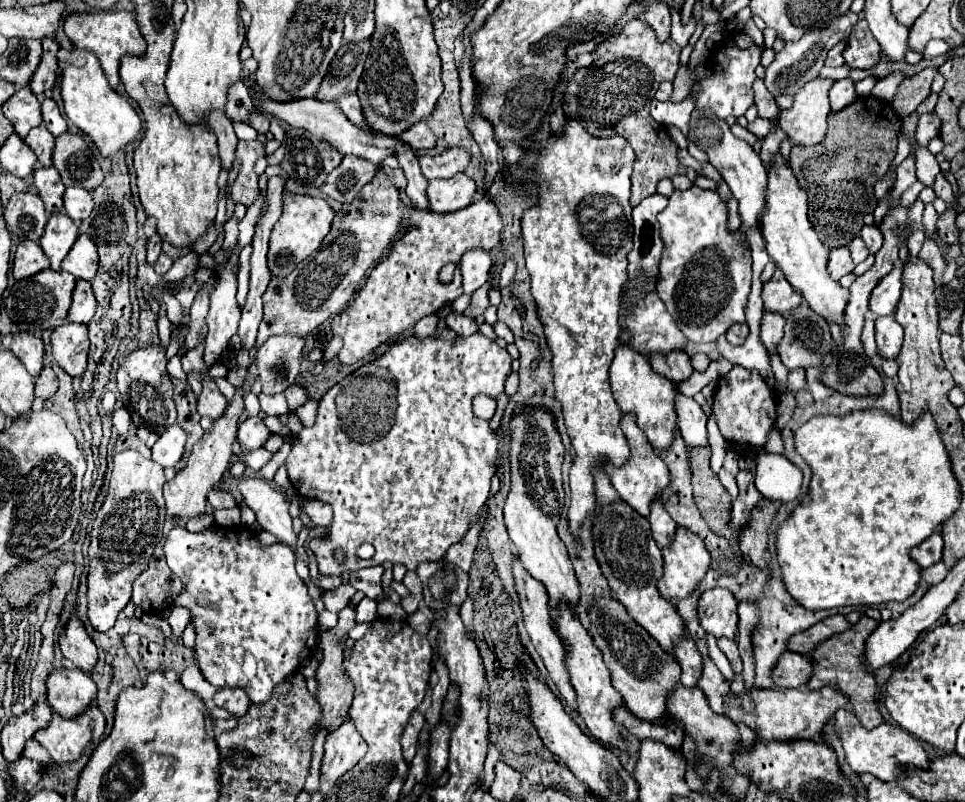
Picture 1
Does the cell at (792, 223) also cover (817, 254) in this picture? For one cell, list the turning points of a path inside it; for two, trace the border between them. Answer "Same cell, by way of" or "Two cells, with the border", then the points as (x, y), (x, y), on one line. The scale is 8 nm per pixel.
Same cell, by way of (818, 249)

